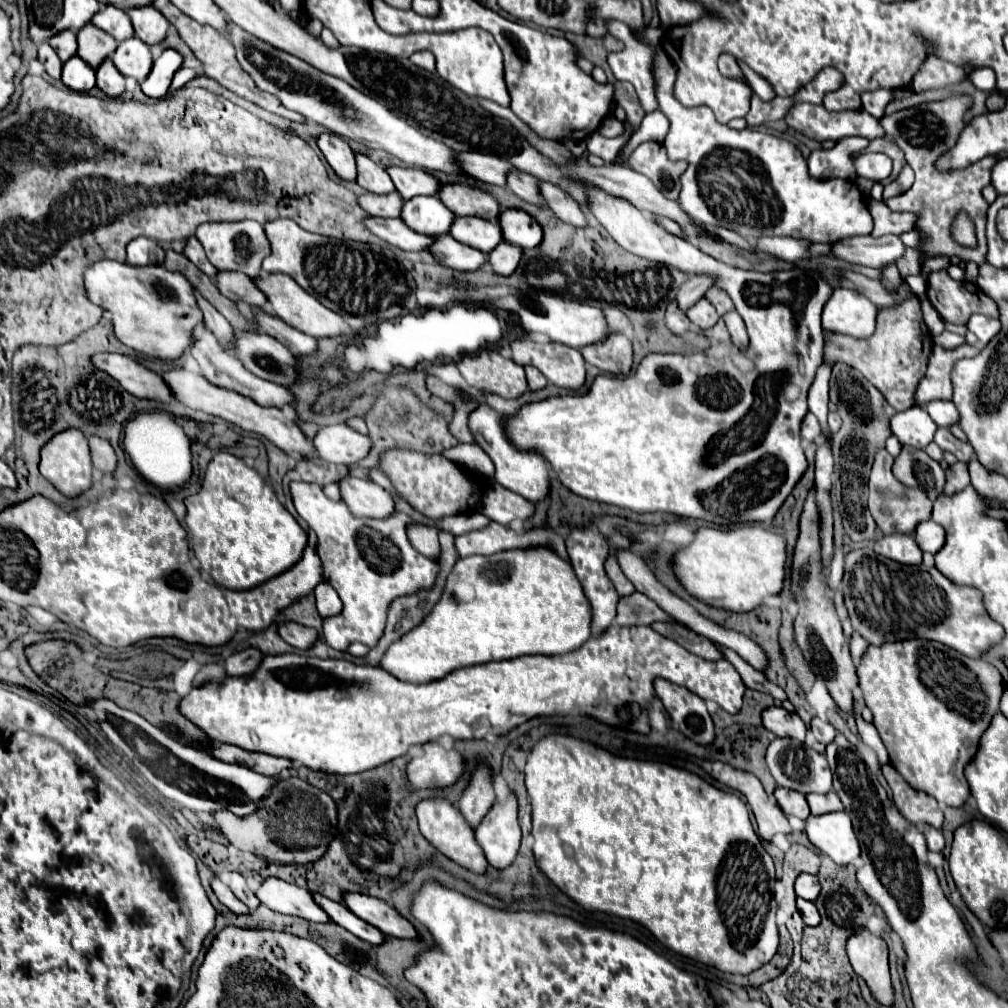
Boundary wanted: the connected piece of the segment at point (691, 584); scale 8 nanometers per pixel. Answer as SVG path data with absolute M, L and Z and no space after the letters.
M731 524L728 529L701 527L691 545L675 555L675 573L691 595L729 611L753 611L765 597L779 595L785 585L787 541L759 525Z

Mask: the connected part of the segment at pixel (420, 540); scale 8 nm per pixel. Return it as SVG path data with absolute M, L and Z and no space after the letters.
M417 525L409 529L409 539L413 547L423 553L429 559L437 559L439 555L439 539L437 539L439 529L437 527L427 527L427 525Z

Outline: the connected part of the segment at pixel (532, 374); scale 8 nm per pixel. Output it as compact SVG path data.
M525 367L525 373L527 373L527 381L529 381L529 389L531 391L537 391L537 389L543 389L547 385L547 379L533 367Z

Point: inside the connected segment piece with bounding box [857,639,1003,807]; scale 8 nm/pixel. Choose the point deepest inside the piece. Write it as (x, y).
(929, 745)

